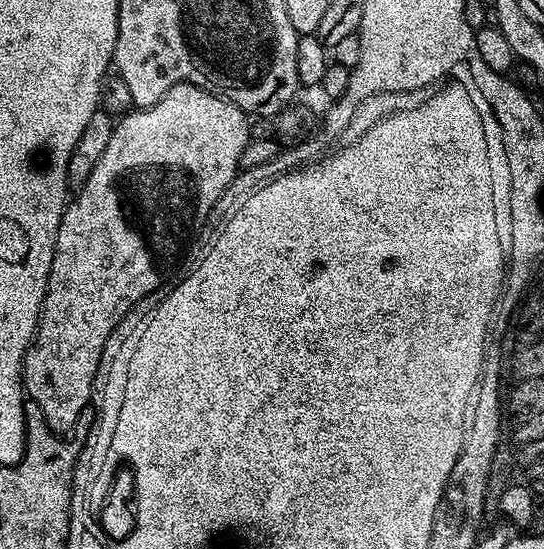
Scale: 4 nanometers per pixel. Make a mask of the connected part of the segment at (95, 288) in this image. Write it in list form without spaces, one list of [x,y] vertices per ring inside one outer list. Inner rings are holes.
[[[189,82],[170,88],[170,92],[166,92],[162,100],[158,100],[158,104],[136,108],[131,112],[133,114],[128,114],[124,119],[116,122],[114,132],[110,136],[110,144],[106,144],[106,152],[102,152],[102,160],[94,164],[94,172],[90,172],[86,184],[79,187],[77,194],[80,195],[77,198],[75,195],[64,208],[64,215],[54,244],[48,290],[44,293],[44,307],[40,310],[40,324],[36,327],[36,337],[24,357],[24,388],[27,397],[34,404],[38,404],[38,408],[42,408],[46,424],[54,433],[61,436],[67,435],[69,433],[67,430],[75,428],[80,413],[87,408],[88,401],[92,398],[92,385],[96,382],[96,373],[100,370],[100,361],[104,358],[104,349],[110,346],[110,339],[116,326],[140,301],[156,294],[155,290],[163,284],[168,269],[175,264],[176,257],[184,250],[184,245],[199,230],[205,229],[208,217],[212,215],[212,210],[216,207],[216,201],[227,192],[229,184],[236,179],[240,170],[242,148],[246,148],[246,144],[250,141],[249,115],[238,109],[232,102],[227,102],[225,98],[192,86]]]

